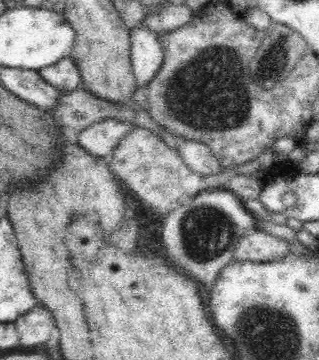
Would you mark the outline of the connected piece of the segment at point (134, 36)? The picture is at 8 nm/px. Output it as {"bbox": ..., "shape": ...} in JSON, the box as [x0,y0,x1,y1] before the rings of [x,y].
{"bbox":[130,21,164,86],"shape":[[[144,21],[130,29],[131,65],[137,86],[144,86],[154,78],[155,72],[164,60],[158,35],[149,29]]]}

